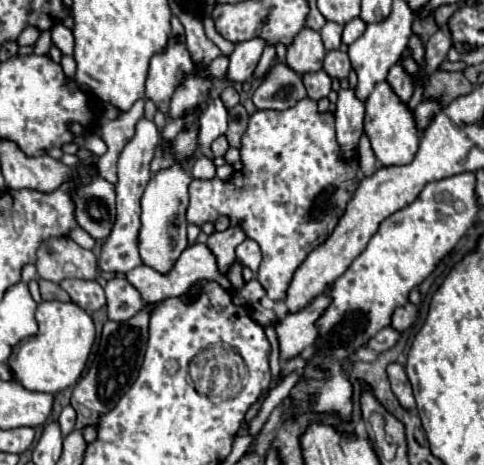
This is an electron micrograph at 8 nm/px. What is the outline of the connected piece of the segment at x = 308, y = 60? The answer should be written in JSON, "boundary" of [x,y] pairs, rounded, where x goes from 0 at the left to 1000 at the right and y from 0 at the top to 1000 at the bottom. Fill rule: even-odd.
{"boundary":[[[628,58],[595,101],[591,135],[620,161],[640,153],[661,153],[674,105],[657,67]]]}

